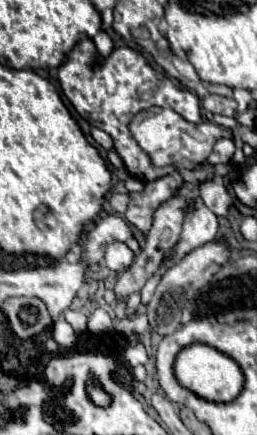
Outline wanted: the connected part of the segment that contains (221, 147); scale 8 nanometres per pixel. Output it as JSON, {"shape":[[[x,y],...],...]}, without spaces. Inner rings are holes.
{"shape":[[[226,138],[218,140],[212,154],[208,156],[208,164],[212,164],[212,166],[228,164],[232,160],[232,156],[234,156],[234,150],[236,150],[236,146],[234,146],[232,140],[226,140]]]}

